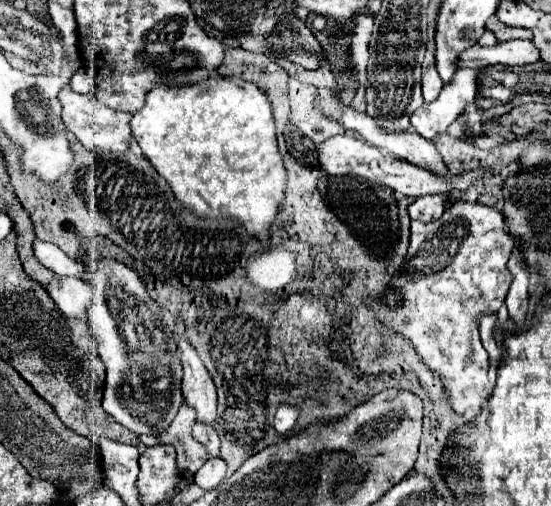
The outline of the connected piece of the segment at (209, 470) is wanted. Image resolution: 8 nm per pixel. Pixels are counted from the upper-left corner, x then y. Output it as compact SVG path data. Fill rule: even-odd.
M212 458L194 474L194 484L198 484L204 490L214 490L224 480L224 476L226 476L224 460Z

